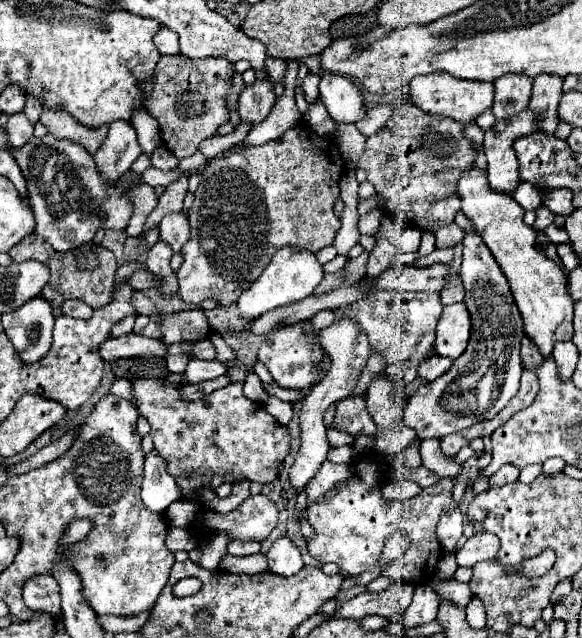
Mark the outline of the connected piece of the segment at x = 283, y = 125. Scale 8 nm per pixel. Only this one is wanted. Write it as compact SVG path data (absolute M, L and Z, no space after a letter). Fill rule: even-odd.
M287 62L287 78L285 78L285 92L277 98L275 108L271 110L271 116L263 120L263 124L257 124L249 130L247 138L241 142L241 146L261 146L269 140L281 138L289 128L293 128L301 114L295 106L295 78L297 78L297 64Z

